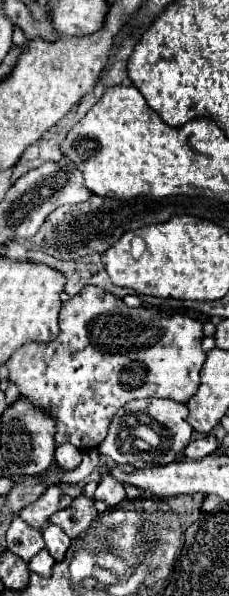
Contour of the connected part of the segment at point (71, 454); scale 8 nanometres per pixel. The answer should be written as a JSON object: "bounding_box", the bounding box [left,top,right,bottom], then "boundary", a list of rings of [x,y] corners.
{"bounding_box":[55,443,81,469],"boundary":[[[61,443],[55,449],[55,461],[65,469],[75,469],[81,463],[81,449],[75,449],[71,443]]]}

